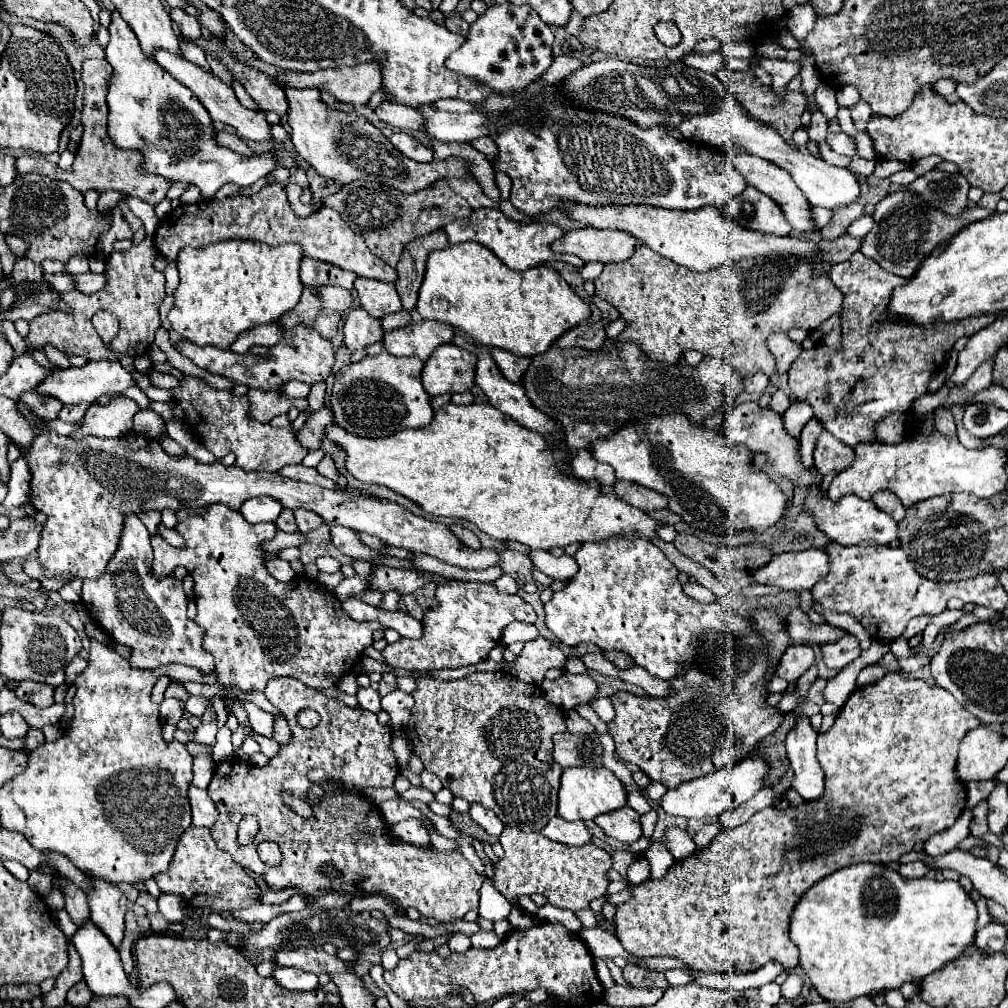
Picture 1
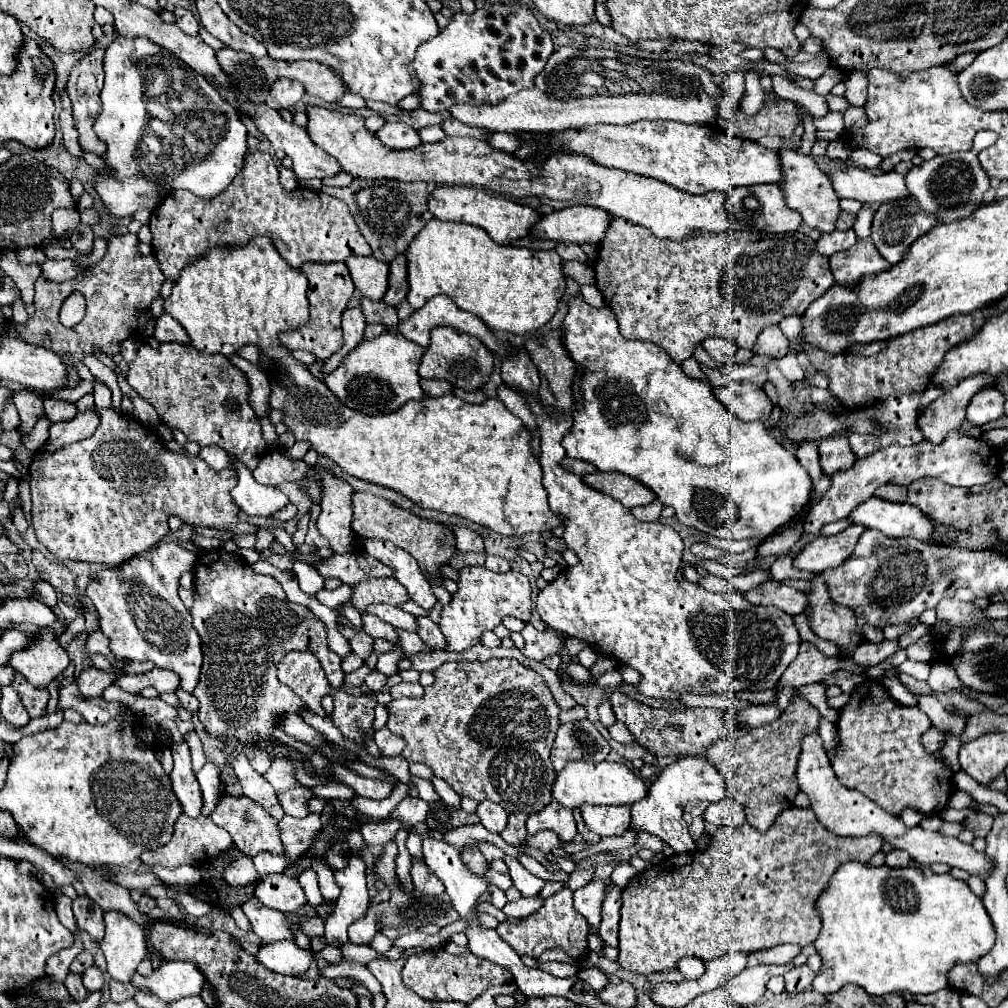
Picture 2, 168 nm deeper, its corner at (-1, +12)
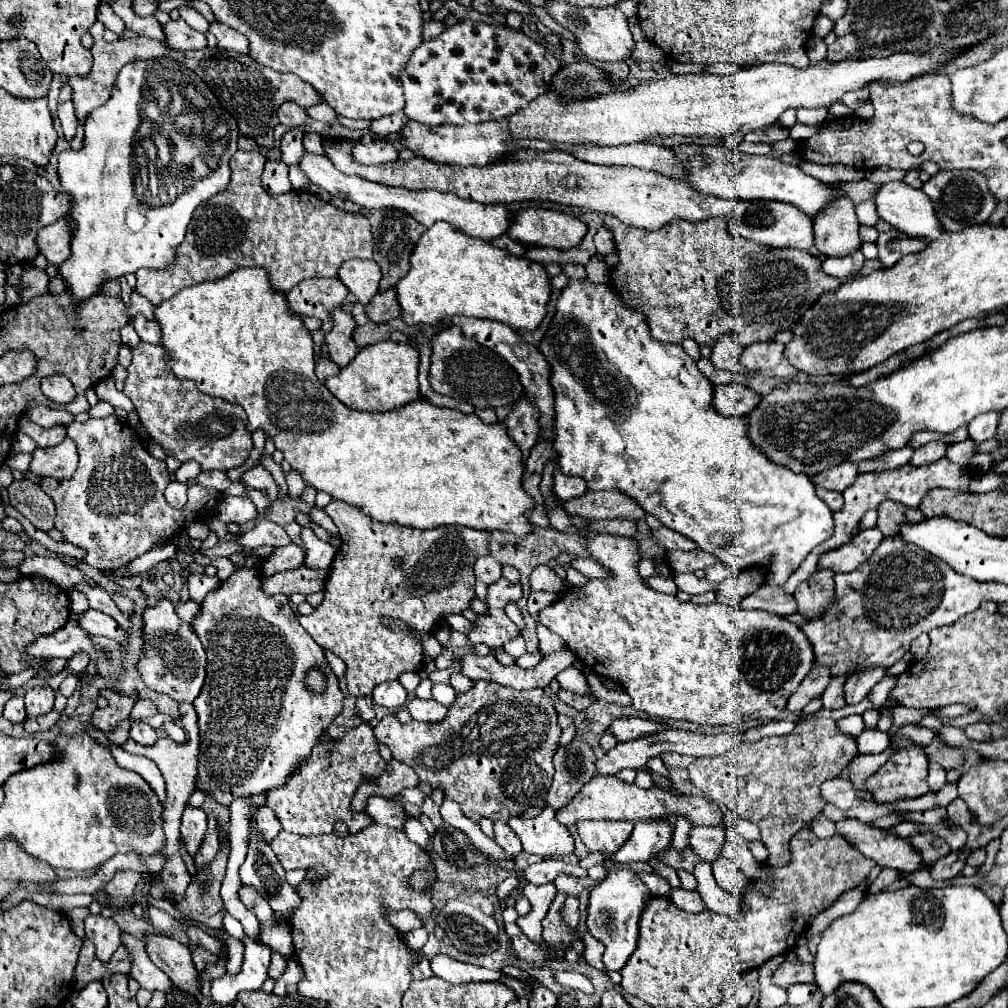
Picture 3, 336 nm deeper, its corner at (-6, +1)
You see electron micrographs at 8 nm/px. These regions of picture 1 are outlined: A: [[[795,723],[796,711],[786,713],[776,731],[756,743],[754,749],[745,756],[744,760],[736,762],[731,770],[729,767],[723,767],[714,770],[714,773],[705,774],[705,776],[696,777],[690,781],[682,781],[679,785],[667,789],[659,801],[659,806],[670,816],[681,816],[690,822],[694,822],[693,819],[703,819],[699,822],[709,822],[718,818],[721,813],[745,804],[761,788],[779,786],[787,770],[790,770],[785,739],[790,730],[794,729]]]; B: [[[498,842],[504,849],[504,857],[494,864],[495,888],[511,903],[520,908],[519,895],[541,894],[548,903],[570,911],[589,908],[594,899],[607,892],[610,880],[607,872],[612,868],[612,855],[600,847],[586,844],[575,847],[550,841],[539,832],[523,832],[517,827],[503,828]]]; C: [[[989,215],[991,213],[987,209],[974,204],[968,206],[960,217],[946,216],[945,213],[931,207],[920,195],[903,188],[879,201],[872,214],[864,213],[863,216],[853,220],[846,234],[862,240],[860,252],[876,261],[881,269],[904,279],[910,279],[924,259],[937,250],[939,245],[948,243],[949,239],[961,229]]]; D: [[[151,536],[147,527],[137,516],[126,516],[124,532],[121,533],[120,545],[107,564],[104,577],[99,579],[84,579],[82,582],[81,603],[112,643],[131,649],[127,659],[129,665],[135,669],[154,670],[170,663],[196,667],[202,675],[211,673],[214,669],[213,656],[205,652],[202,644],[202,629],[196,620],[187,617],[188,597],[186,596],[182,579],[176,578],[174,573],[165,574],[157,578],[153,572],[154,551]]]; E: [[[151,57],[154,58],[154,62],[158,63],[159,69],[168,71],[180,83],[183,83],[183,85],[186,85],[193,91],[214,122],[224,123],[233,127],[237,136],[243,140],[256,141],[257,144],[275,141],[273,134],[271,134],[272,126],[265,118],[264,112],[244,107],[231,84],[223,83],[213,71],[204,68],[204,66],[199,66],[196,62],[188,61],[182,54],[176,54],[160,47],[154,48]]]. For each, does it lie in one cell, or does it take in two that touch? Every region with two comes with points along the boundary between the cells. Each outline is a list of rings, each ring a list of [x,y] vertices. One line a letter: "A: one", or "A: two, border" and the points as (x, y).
A: two, border (744, 759), (757, 753), (768, 767), (761, 781), (762, 787)
B: one
C: two, border (872, 214), (873, 225), (862, 240)
D: one
E: one

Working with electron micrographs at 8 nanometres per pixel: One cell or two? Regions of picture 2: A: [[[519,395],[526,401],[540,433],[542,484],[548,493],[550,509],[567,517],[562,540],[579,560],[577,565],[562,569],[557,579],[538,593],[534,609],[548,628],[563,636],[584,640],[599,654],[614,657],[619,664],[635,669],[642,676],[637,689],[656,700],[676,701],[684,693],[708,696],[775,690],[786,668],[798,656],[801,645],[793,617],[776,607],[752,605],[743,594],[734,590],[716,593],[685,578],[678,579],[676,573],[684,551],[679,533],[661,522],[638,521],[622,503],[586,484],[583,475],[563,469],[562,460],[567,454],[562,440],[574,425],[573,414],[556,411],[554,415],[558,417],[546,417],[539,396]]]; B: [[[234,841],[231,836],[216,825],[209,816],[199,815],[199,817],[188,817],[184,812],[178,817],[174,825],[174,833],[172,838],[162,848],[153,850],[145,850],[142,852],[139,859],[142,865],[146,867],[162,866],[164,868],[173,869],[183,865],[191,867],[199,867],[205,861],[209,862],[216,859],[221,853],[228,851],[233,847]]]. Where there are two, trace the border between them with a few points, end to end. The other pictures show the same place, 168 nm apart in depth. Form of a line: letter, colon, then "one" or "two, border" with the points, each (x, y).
A: one
B: one

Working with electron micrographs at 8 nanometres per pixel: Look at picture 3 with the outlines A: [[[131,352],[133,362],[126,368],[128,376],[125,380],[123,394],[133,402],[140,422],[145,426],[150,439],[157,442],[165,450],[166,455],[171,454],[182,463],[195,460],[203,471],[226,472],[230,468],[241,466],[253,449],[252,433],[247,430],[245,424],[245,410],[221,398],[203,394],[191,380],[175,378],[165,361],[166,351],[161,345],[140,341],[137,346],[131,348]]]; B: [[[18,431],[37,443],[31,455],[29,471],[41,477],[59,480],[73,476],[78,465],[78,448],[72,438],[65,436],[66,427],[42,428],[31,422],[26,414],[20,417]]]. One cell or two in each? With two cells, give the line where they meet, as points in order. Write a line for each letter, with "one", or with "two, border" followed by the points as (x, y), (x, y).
A: one
B: two, border (65, 436), (55, 445), (37, 447)

